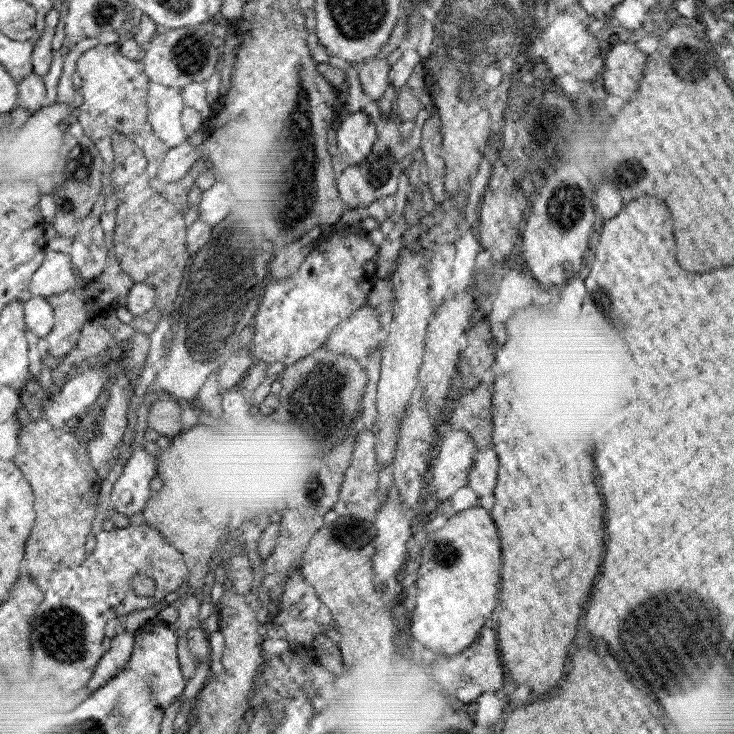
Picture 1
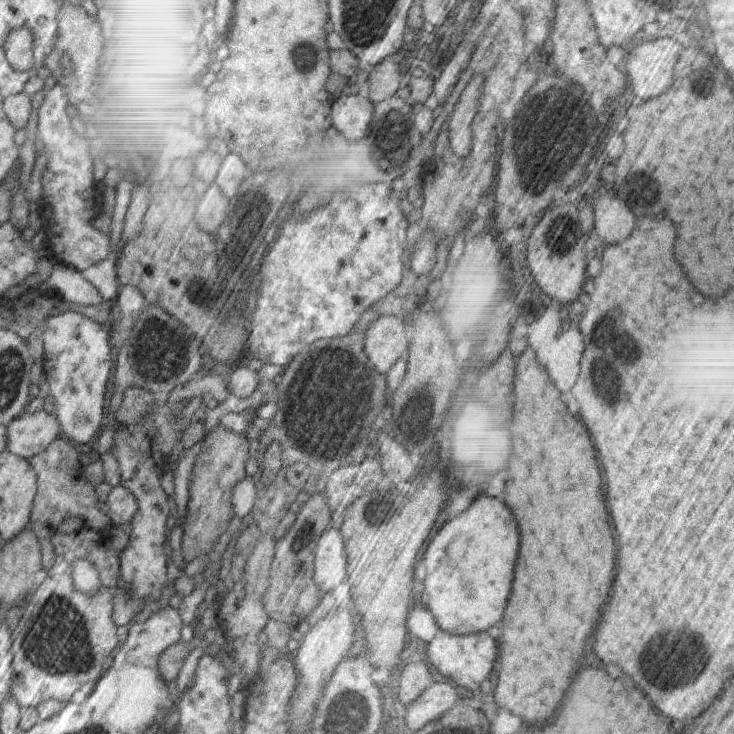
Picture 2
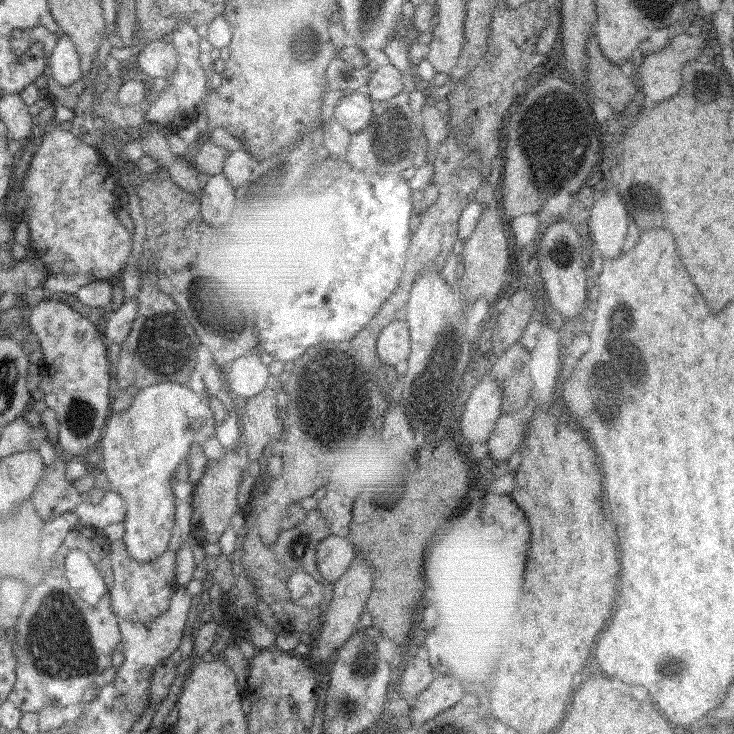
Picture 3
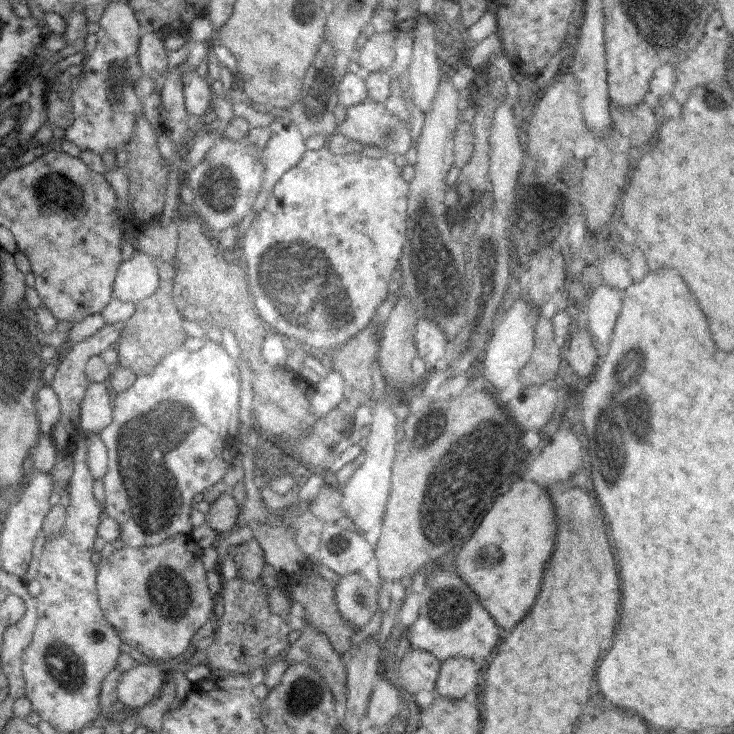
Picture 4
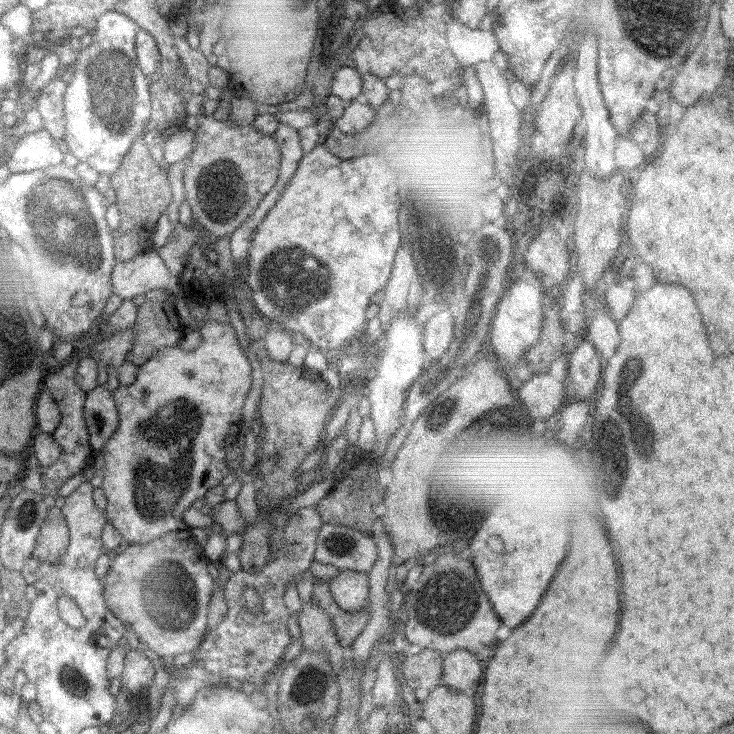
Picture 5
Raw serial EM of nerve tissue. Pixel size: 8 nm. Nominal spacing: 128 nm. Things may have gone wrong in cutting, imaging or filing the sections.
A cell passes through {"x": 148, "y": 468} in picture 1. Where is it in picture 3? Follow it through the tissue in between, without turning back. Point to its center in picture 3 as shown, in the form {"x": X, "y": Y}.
{"x": 112, "y": 510}

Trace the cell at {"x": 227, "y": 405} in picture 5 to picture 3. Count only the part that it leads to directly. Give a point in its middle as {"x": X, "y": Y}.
{"x": 141, "y": 449}

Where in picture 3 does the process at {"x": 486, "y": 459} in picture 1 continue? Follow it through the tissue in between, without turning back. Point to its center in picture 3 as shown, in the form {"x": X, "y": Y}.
{"x": 510, "y": 431}

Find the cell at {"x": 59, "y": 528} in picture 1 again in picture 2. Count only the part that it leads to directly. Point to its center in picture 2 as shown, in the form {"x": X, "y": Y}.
{"x": 63, "y": 492}

